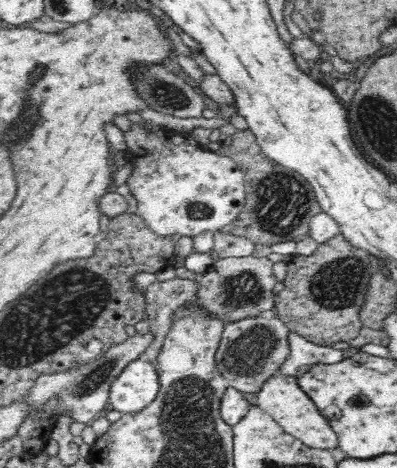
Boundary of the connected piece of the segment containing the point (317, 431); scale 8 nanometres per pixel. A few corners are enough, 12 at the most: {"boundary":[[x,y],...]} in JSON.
{"boundary":[[280,373],[257,406],[309,447],[331,450],[337,435],[299,377]]}

